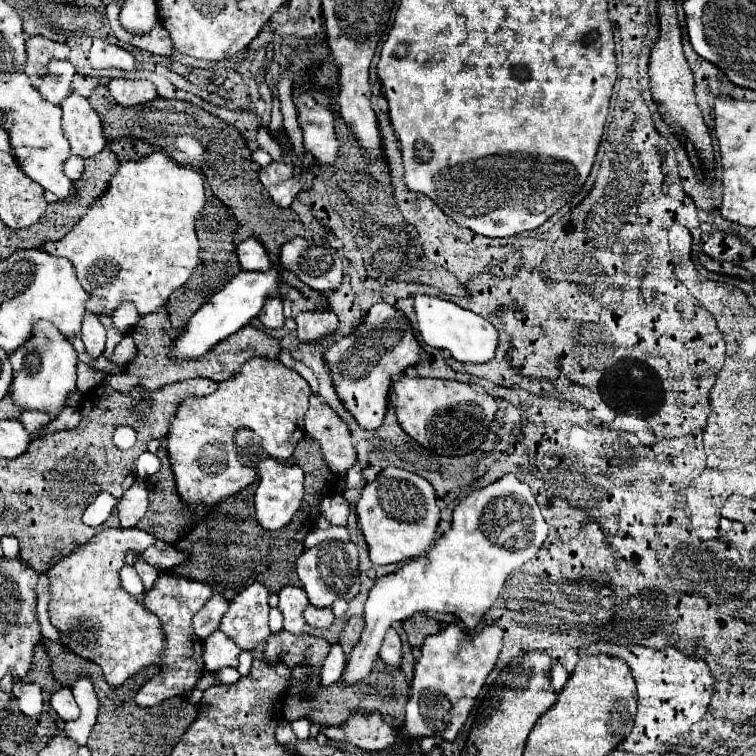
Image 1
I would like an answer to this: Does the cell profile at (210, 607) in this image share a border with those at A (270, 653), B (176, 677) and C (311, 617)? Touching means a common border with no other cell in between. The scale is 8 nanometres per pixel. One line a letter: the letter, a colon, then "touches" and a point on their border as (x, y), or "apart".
A: apart
B: touches (194, 615)
C: apart

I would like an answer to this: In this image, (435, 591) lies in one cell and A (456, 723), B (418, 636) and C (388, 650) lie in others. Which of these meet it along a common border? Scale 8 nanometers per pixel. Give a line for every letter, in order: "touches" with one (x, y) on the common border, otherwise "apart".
A: touches (463, 626)
B: touches (416, 613)
C: touches (382, 641)

